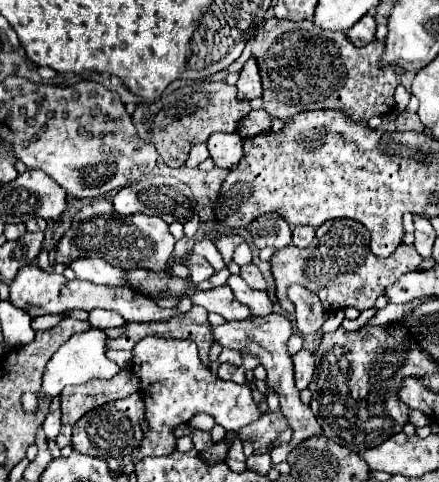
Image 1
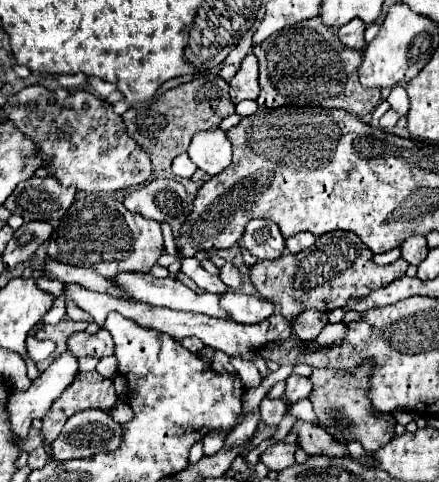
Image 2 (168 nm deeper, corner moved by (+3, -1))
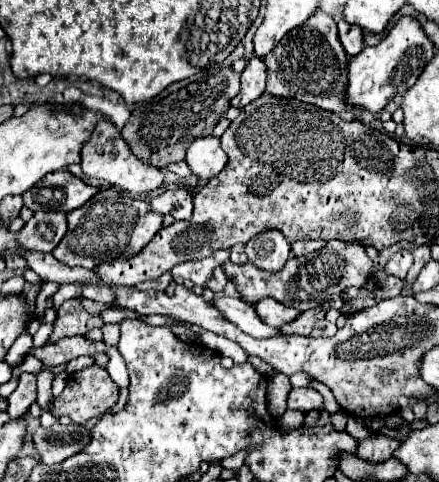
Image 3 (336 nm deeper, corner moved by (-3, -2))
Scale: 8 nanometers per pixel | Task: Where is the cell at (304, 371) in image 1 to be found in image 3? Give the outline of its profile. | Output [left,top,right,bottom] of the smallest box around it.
[287,387,323,413]

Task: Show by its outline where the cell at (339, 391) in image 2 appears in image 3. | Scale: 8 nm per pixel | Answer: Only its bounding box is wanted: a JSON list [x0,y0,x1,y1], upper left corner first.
[357,435,399,463]

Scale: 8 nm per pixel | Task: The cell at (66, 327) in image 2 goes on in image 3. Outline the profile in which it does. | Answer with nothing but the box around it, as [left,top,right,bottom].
[47,299,103,343]

